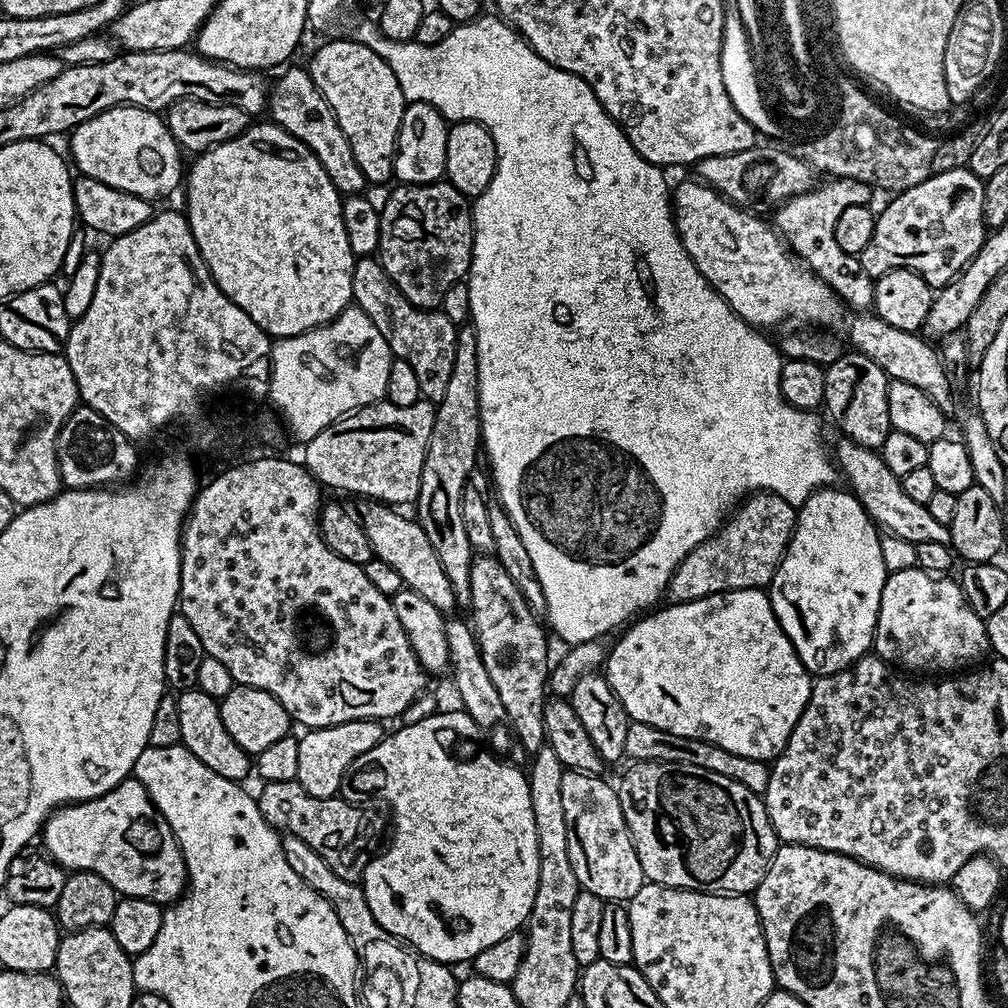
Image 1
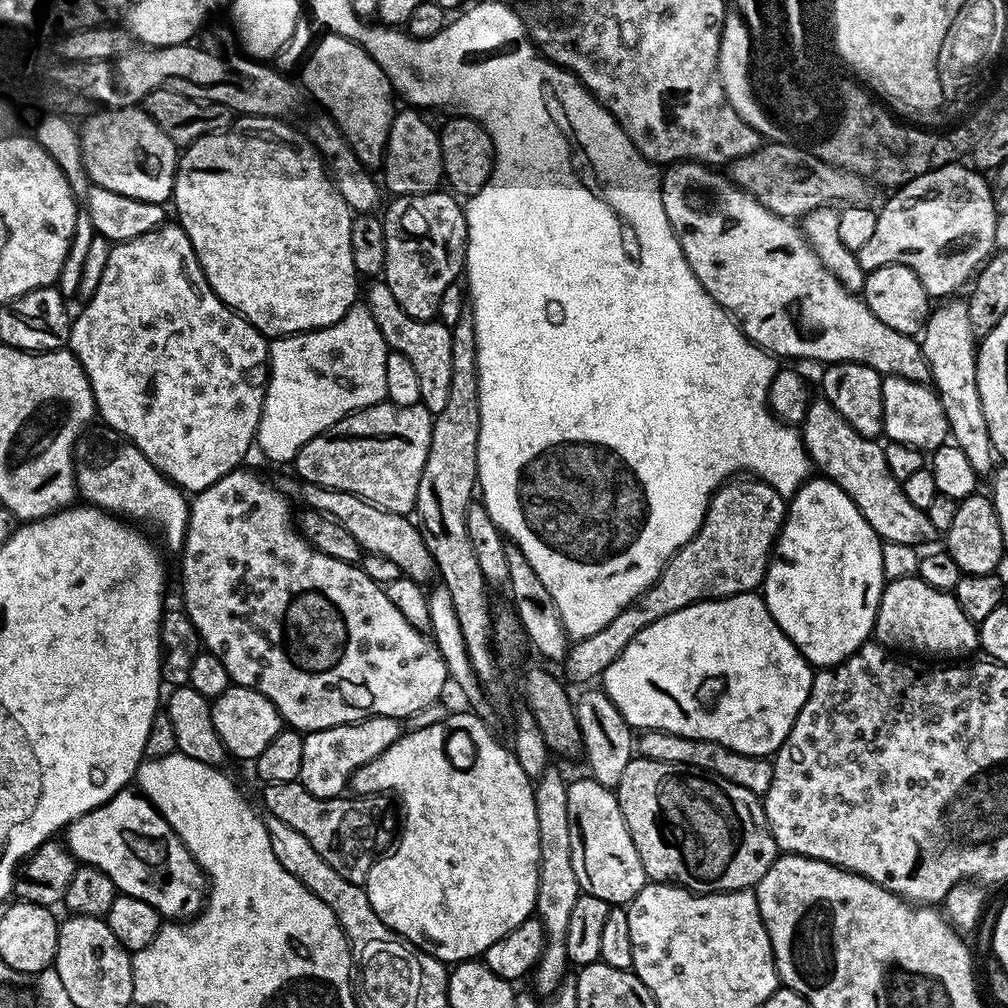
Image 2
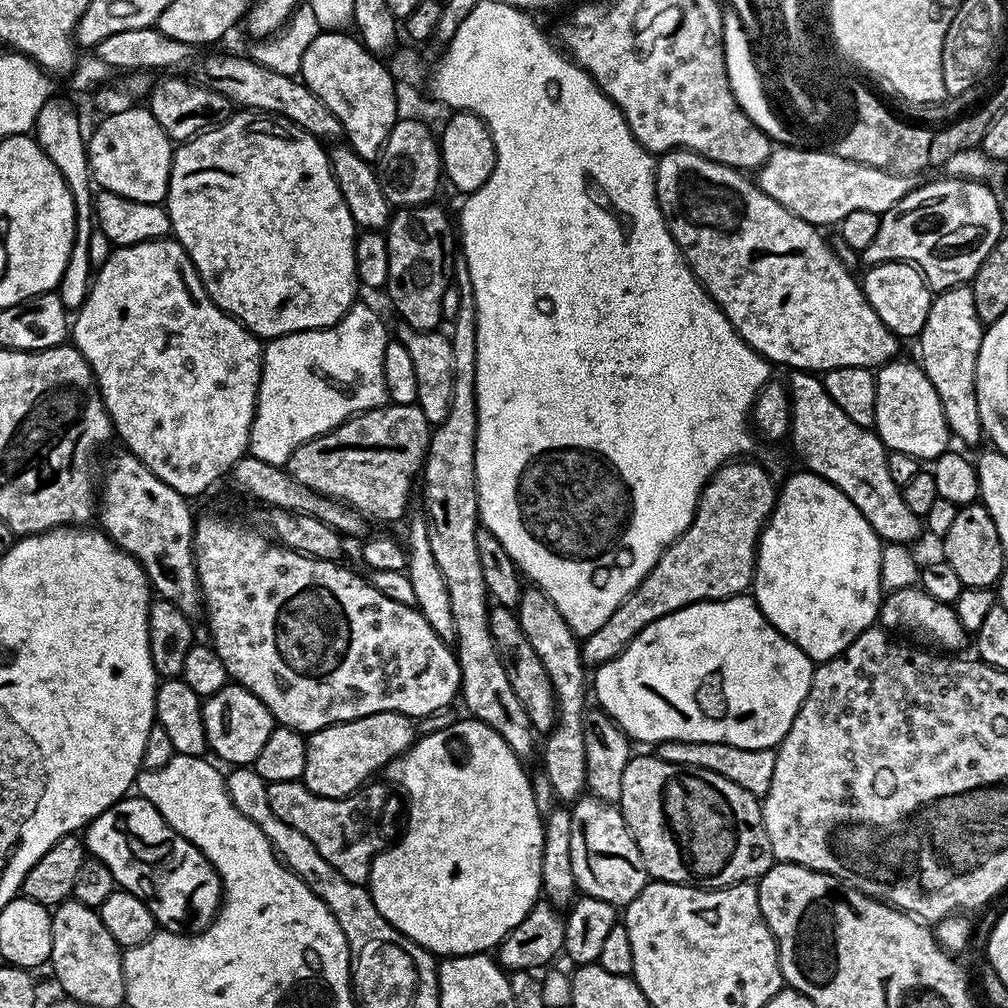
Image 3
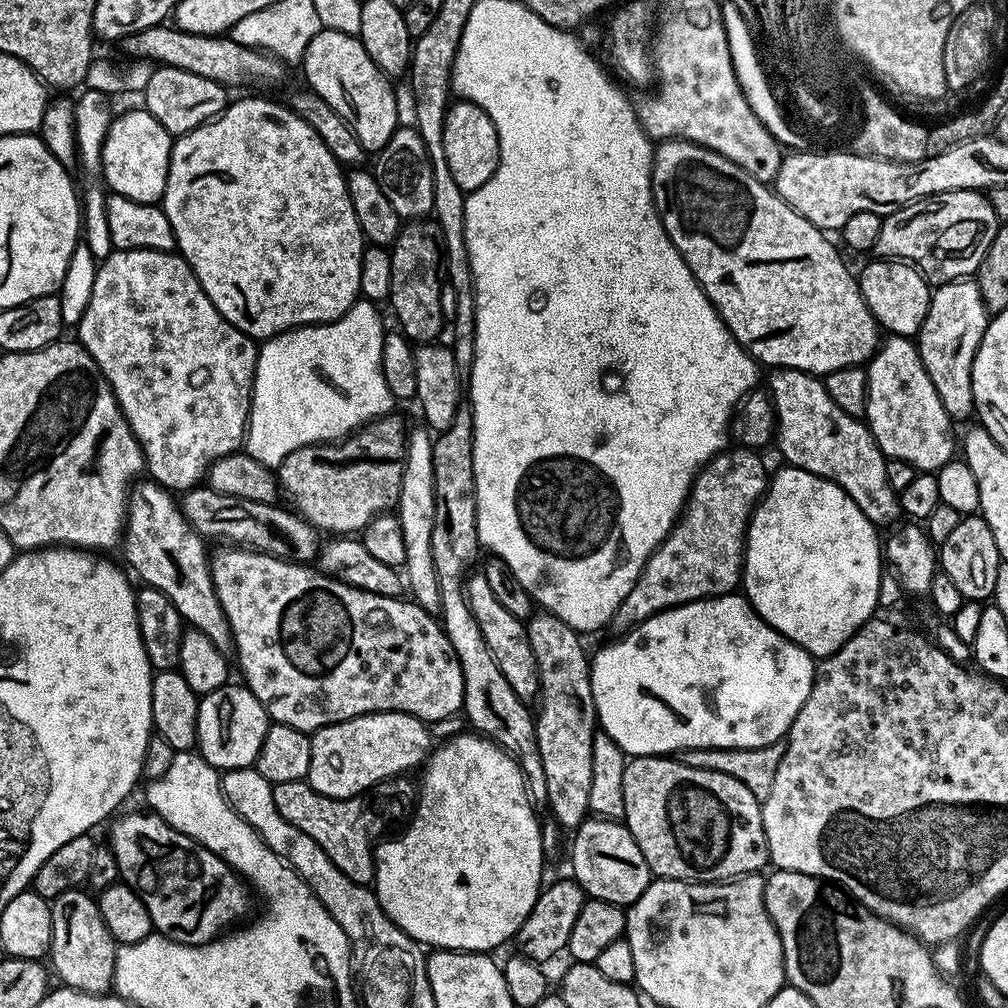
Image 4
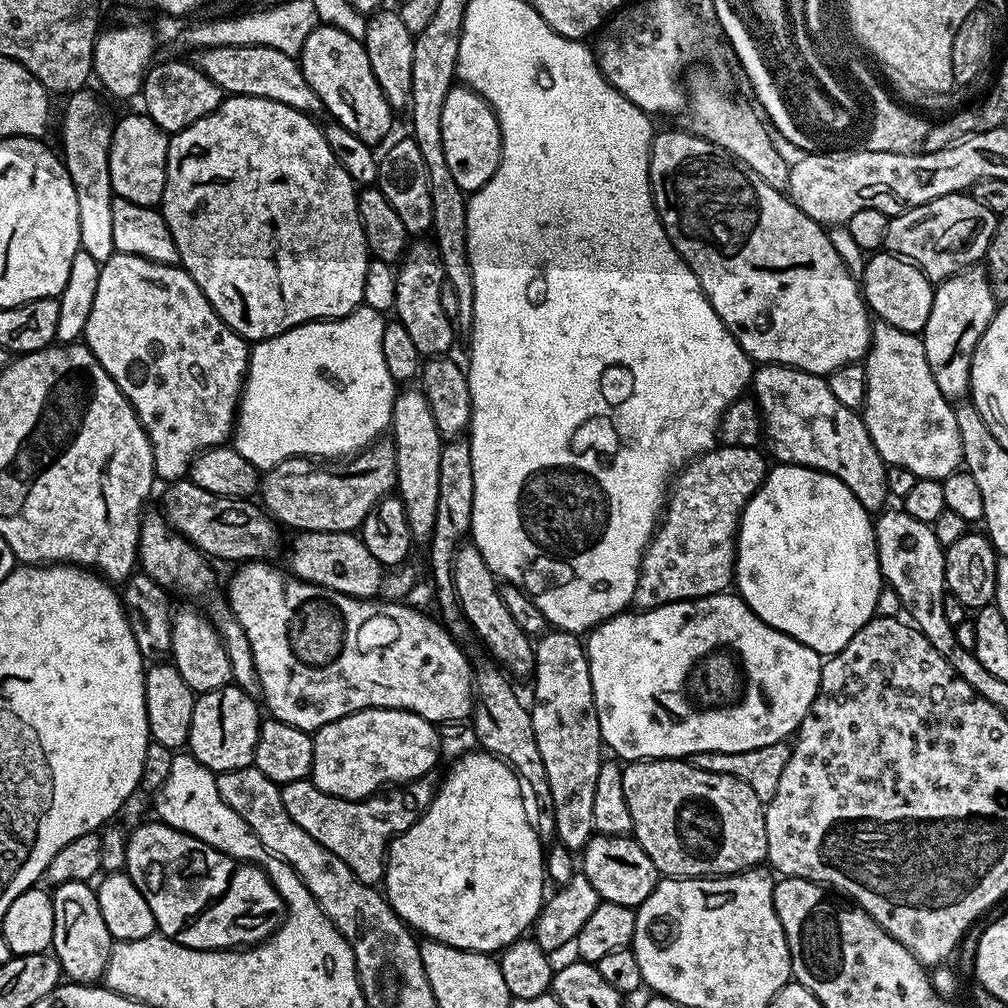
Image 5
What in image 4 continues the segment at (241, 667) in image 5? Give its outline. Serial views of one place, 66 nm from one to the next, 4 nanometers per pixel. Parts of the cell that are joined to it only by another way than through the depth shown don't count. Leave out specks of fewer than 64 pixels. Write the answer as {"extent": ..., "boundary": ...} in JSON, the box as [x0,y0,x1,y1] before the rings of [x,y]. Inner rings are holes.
{"extent":[122,482,234,653],"boundary":[[[155,482],[147,483],[137,483],[128,497],[128,515],[122,537],[127,567],[133,573],[136,571],[147,587],[162,590],[162,594],[174,602],[185,625],[206,634],[221,652],[231,653],[234,645],[230,622],[226,622],[226,614],[214,590],[210,556],[207,551],[204,553],[206,541],[186,522],[177,497],[169,489]]]}

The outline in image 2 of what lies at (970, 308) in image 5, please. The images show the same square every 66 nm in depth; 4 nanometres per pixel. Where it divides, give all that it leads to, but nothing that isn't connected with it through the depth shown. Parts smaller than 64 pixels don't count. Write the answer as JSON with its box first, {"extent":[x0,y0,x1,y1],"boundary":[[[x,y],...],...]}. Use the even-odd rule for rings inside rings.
{"extent":[922,298,998,478],"boundary":[[[960,298],[941,303],[944,305],[929,315],[922,329],[922,347],[932,375],[931,387],[942,402],[942,410],[946,414],[951,443],[957,444],[962,454],[966,454],[977,477],[988,478],[997,467],[998,457],[992,447],[990,426],[986,426],[986,414],[982,410],[982,398],[978,394],[978,338],[972,333],[967,303],[963,299],[956,299]]]}

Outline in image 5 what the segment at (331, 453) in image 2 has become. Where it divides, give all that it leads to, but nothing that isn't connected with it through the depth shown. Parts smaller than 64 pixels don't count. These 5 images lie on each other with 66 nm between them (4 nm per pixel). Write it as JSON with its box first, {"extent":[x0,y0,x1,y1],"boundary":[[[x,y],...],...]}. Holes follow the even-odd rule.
{"extent":[258,440,397,532],"boundary":[[[379,440],[364,451],[339,462],[317,462],[311,457],[291,456],[274,468],[267,469],[261,477],[258,498],[261,507],[279,525],[301,532],[354,532],[359,529],[366,514],[396,485],[397,462],[391,441]]]}

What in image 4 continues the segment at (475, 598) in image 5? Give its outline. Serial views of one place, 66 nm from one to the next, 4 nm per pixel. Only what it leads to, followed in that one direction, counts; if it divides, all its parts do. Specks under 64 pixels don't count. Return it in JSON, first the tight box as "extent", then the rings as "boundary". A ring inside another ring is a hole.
{"extent":[464,571,540,701],"boundary":[[[473,571],[465,579],[464,593],[470,612],[474,614],[478,628],[482,630],[482,638],[486,638],[486,646],[490,646],[490,654],[494,654],[494,662],[498,662],[498,670],[502,670],[506,682],[510,682],[514,694],[518,694],[520,700],[535,701],[540,695],[540,679],[534,650],[530,650],[527,623],[514,618],[514,614],[510,614],[510,610],[506,610],[506,606],[498,602],[496,591],[490,586],[490,582],[486,582],[483,571]]]}

